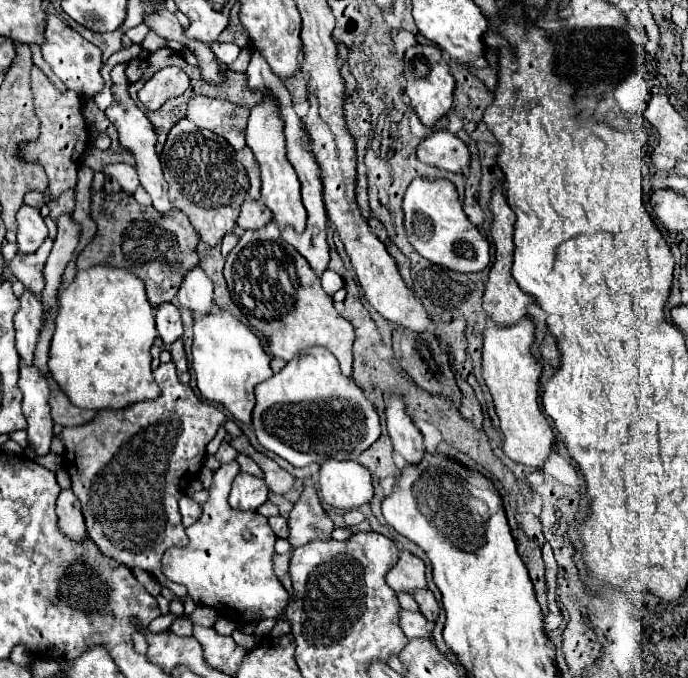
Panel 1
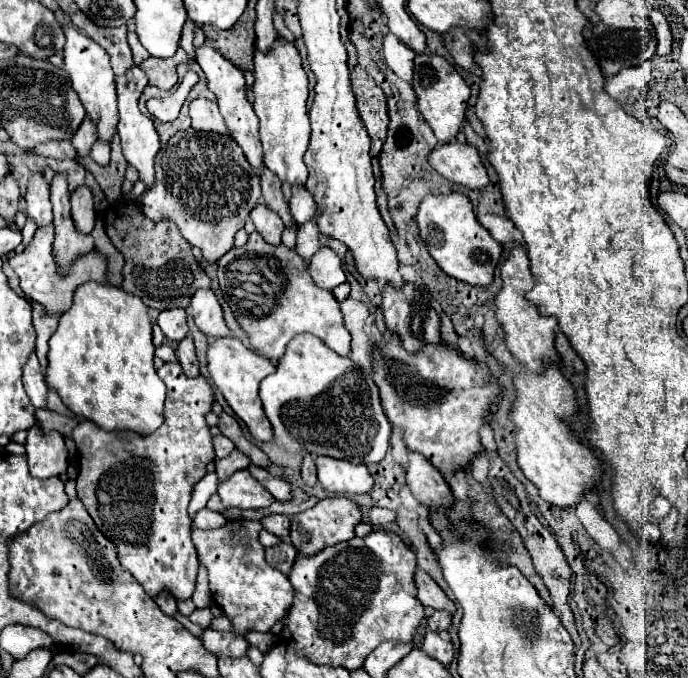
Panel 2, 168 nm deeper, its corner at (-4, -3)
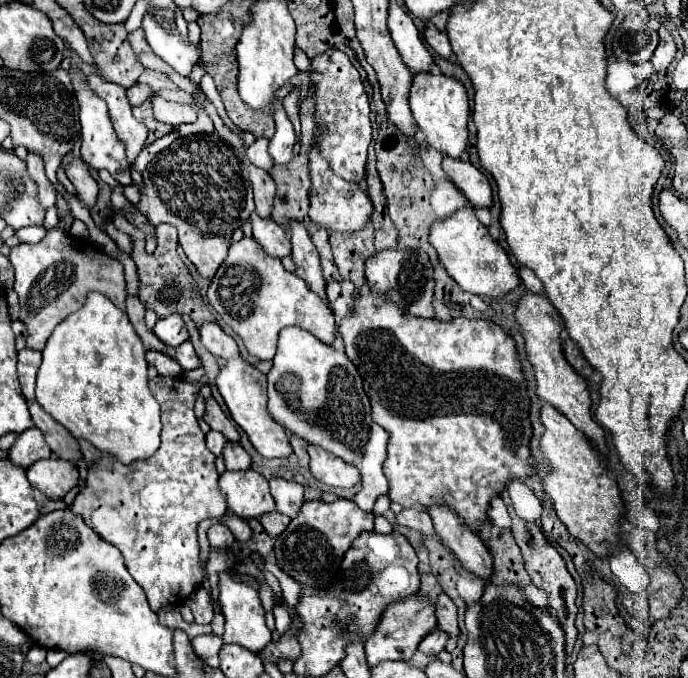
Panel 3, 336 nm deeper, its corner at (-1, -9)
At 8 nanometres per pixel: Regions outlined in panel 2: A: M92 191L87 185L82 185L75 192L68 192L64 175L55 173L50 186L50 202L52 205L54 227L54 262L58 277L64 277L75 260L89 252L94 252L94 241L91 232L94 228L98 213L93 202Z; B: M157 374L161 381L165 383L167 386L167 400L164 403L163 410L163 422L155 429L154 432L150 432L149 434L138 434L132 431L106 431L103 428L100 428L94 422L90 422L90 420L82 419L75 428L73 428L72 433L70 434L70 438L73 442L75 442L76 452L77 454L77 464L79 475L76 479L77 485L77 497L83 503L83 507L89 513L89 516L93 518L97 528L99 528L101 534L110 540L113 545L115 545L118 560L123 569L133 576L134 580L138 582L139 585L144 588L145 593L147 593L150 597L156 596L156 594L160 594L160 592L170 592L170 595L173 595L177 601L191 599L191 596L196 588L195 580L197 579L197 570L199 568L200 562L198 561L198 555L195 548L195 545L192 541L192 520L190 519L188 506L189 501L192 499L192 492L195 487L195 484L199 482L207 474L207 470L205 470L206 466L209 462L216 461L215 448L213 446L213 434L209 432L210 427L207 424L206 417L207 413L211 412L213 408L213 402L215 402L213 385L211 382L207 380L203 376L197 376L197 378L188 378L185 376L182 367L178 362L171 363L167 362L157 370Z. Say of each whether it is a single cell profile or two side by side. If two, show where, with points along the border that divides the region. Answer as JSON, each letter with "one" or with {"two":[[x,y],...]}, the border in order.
{"A":{"two":[[70,193],[69,204],[72,223],[79,233],[90,235]]},"B":"one"}

